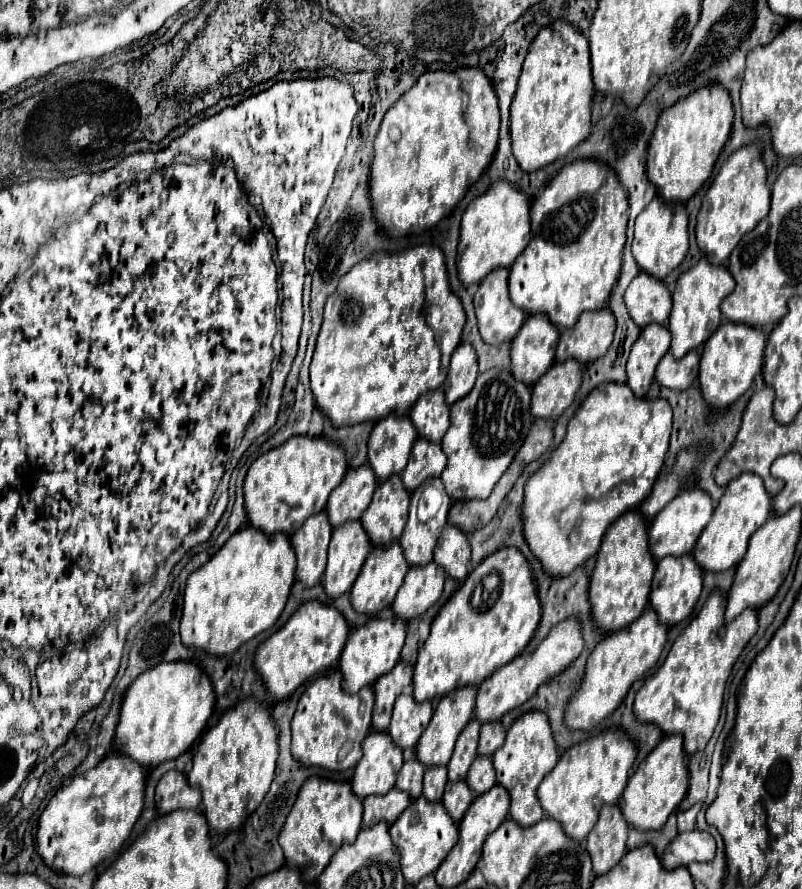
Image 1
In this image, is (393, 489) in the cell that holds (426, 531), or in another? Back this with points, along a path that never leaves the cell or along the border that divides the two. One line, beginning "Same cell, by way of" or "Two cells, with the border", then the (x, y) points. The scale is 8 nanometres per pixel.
Two cells, with the border (398, 541), (399, 538), (403, 535), (403, 530), (405, 529), (408, 520), (410, 493)

